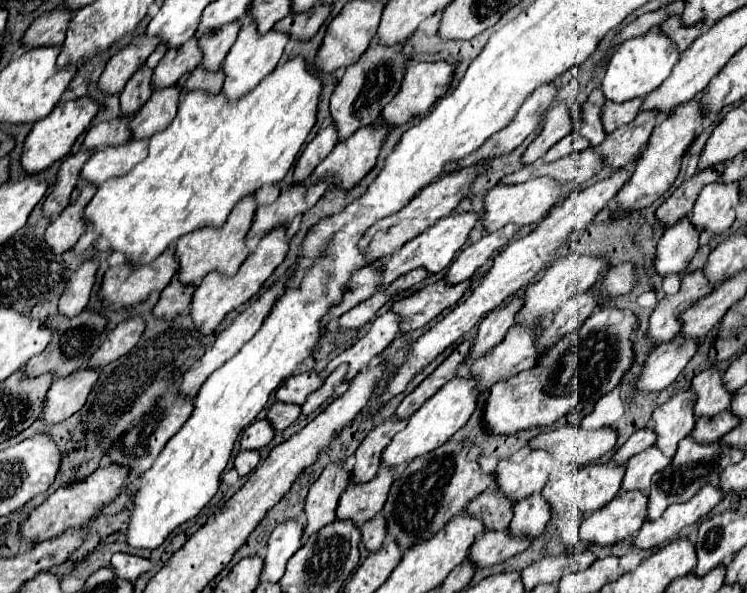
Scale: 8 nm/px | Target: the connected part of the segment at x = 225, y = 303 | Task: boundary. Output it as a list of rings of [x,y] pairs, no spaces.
[[[280,225],[280,227],[276,227],[276,231],[272,229],[268,235],[264,235],[260,239],[258,247],[246,257],[246,261],[240,265],[236,275],[226,277],[220,271],[208,273],[202,279],[202,283],[196,287],[196,293],[194,293],[194,299],[192,299],[192,319],[194,319],[194,325],[204,335],[210,335],[218,327],[218,323],[228,315],[228,311],[244,305],[252,295],[256,295],[260,291],[262,283],[284,261],[284,257],[288,253],[288,243],[290,243],[290,239],[286,235],[286,225]]]

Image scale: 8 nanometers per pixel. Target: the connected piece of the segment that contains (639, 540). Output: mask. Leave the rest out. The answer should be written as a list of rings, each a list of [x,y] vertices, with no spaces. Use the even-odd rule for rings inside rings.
[[[704,485],[686,503],[670,505],[662,517],[644,521],[640,533],[634,537],[634,545],[640,549],[654,549],[662,545],[664,541],[676,537],[682,527],[706,517],[720,499],[722,499],[722,489],[718,485]]]

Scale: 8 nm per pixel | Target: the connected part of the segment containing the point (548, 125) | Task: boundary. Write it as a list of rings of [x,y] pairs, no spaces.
[[[554,105],[544,113],[542,121],[542,131],[538,137],[528,145],[528,149],[522,155],[524,165],[532,165],[538,161],[554,143],[558,143],[562,137],[572,133],[572,119],[570,119],[570,109],[562,105]]]

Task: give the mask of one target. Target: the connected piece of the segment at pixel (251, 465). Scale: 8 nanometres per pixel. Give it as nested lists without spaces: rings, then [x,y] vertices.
[[[240,451],[234,459],[234,469],[238,471],[240,477],[246,477],[256,469],[258,461],[260,461],[258,451]]]

